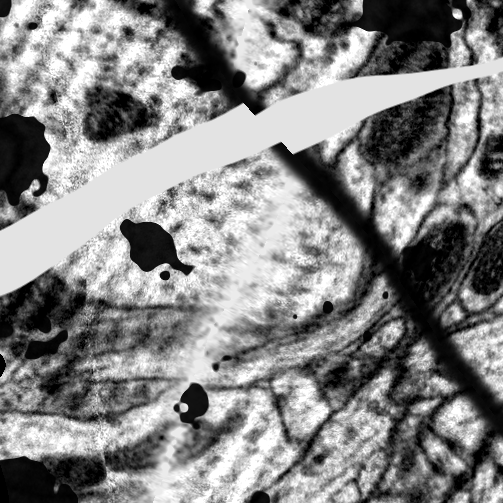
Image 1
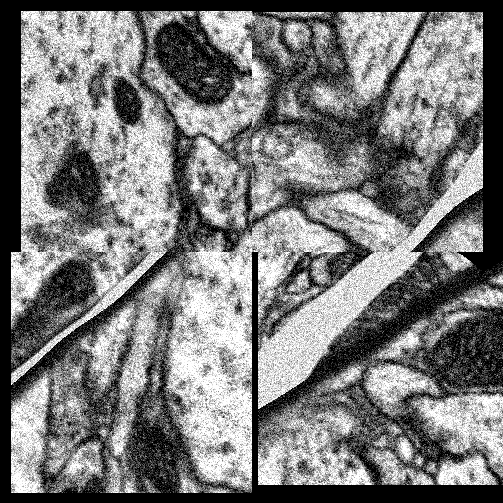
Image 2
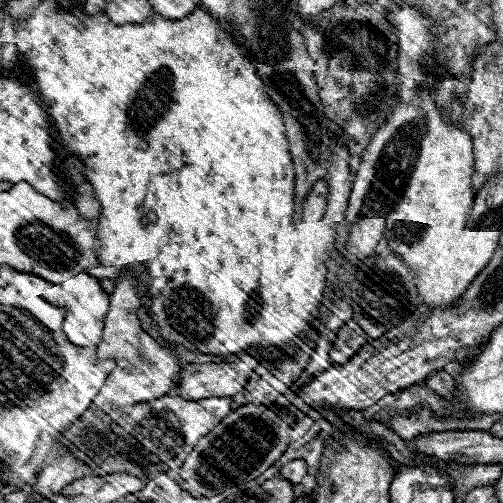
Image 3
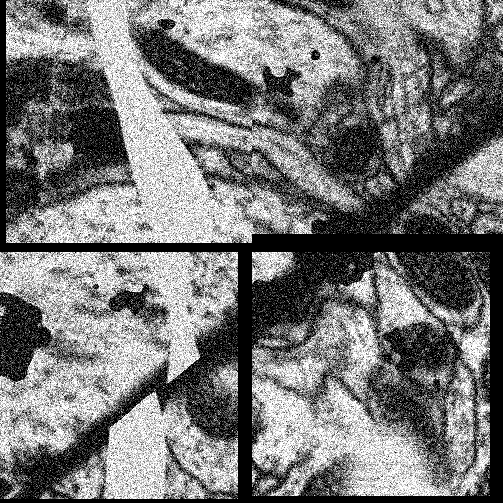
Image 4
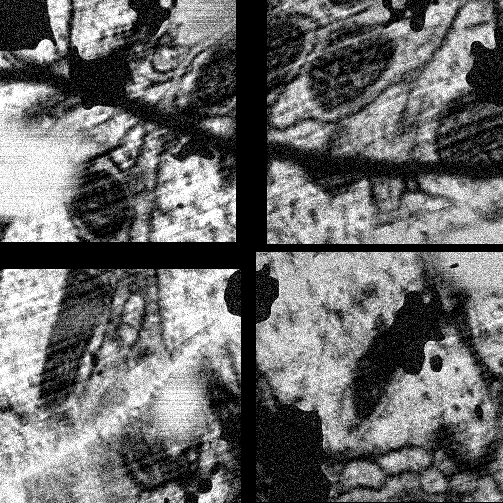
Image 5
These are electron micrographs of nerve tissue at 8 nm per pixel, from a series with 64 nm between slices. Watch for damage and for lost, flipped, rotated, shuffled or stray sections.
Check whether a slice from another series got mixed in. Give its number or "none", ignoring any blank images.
none

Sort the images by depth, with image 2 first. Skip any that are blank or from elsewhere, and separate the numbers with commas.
2, 1, 4, 3, 5

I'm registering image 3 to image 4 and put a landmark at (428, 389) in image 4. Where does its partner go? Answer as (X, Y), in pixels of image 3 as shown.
(124, 452)

